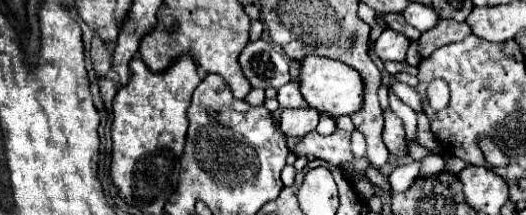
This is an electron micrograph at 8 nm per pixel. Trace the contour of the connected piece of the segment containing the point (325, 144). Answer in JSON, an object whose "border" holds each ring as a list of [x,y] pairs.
{"border":[[[339,128],[329,136],[321,136],[319,132],[309,132],[307,136],[303,136],[295,144],[293,152],[295,152],[295,156],[311,154],[315,158],[327,160],[327,162],[331,162],[331,164],[335,164],[339,168],[357,172],[361,176],[365,176],[367,168],[371,166],[371,162],[365,156],[357,158],[351,152],[351,134],[343,132]]]}

